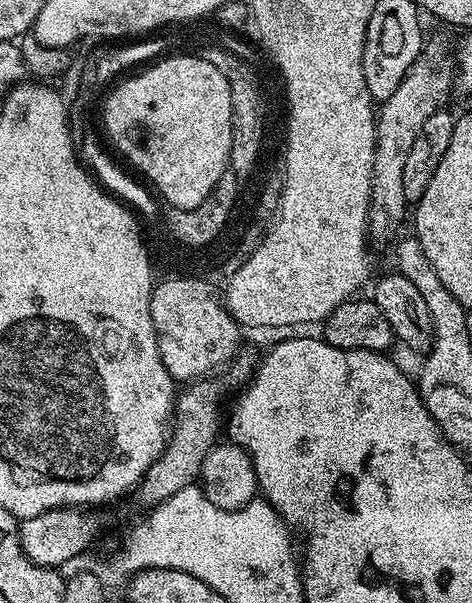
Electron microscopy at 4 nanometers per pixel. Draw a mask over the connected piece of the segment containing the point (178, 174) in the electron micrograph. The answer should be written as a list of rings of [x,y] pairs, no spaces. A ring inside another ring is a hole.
[[[171,60],[153,71],[130,78],[125,87],[114,92],[108,104],[104,130],[110,140],[126,155],[138,172],[154,183],[153,191],[163,196],[178,212],[192,212],[212,194],[229,147],[229,92],[226,78],[219,76],[210,63],[198,60]]]

